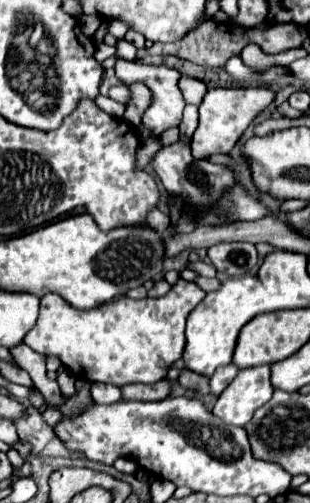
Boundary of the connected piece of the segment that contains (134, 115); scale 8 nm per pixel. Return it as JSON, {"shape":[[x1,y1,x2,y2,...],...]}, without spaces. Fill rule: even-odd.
{"shape":[[142,83,130,85,130,91,132,91,132,99,130,99,128,107,126,107,124,121,130,123,130,125,134,125,134,127,138,127,142,123,142,115,146,111,146,107,150,107,152,95,150,95,148,87,142,85]]}

